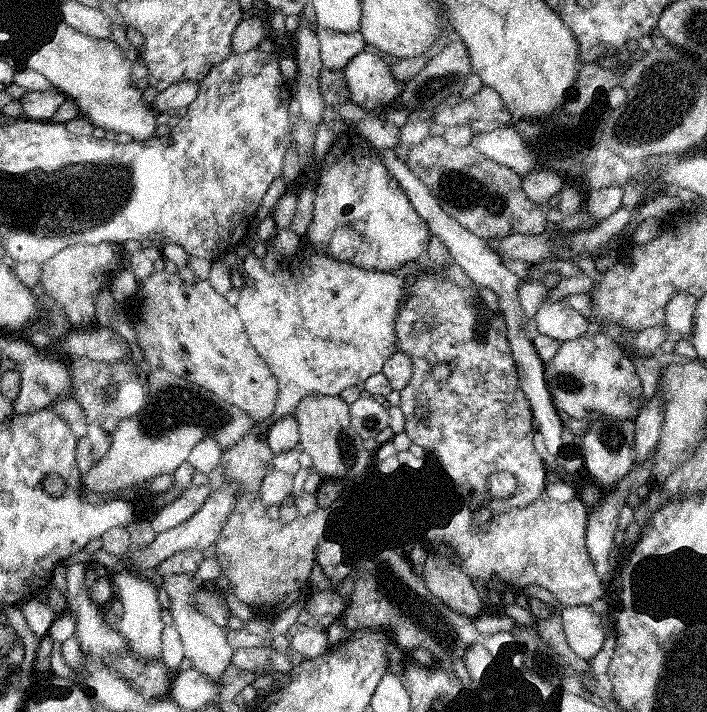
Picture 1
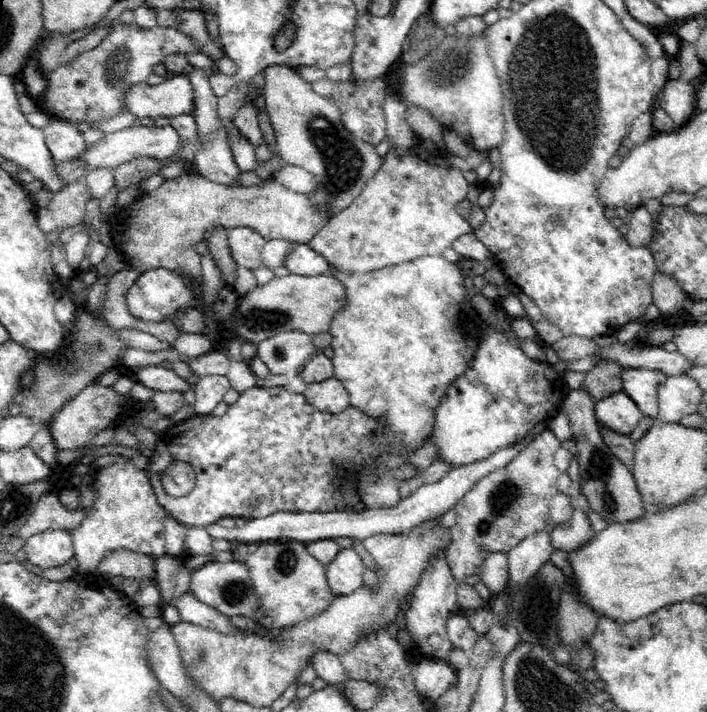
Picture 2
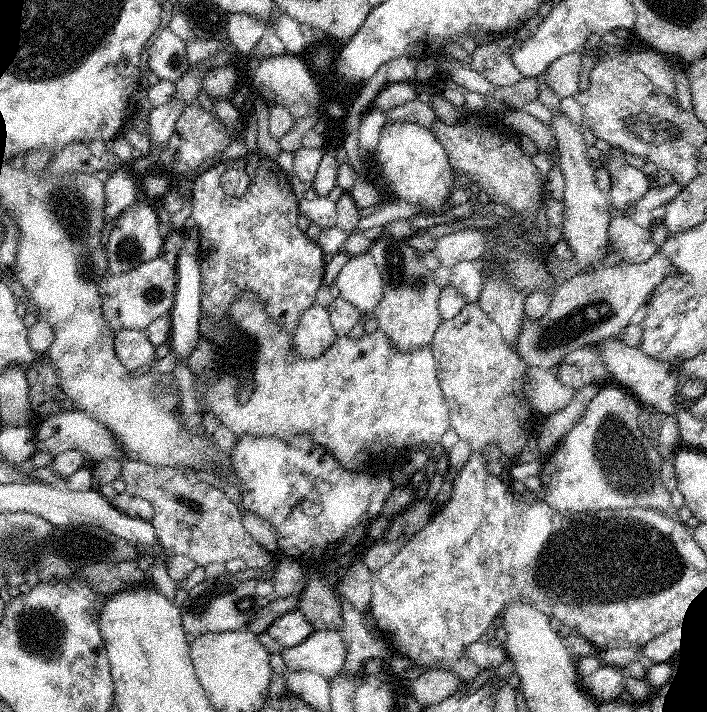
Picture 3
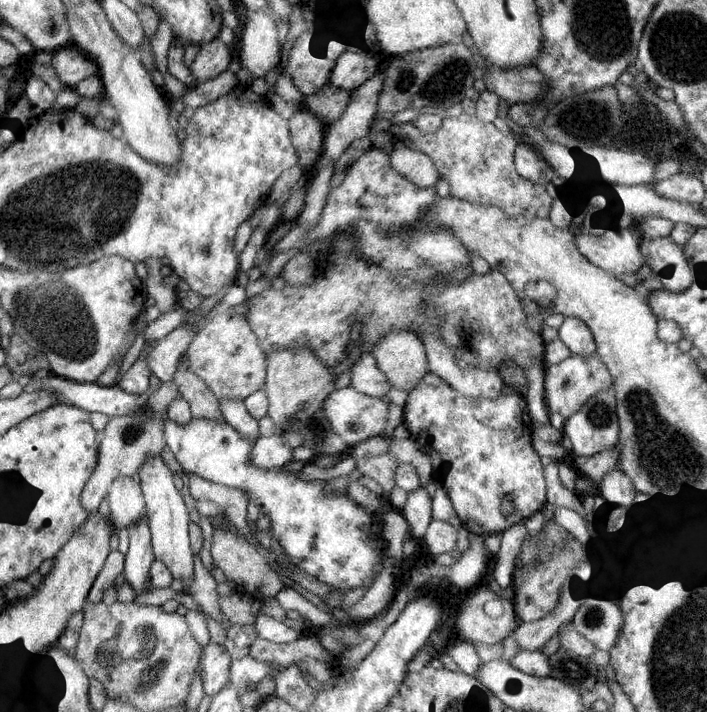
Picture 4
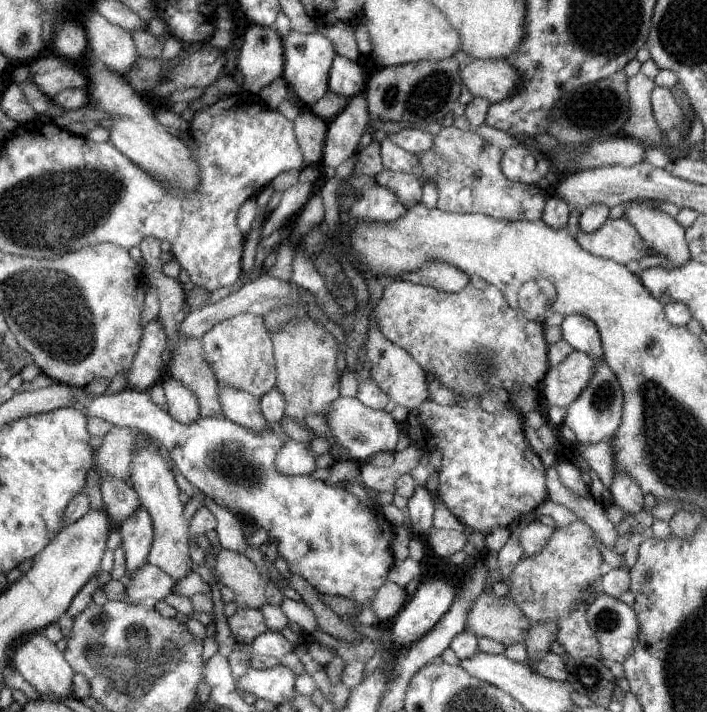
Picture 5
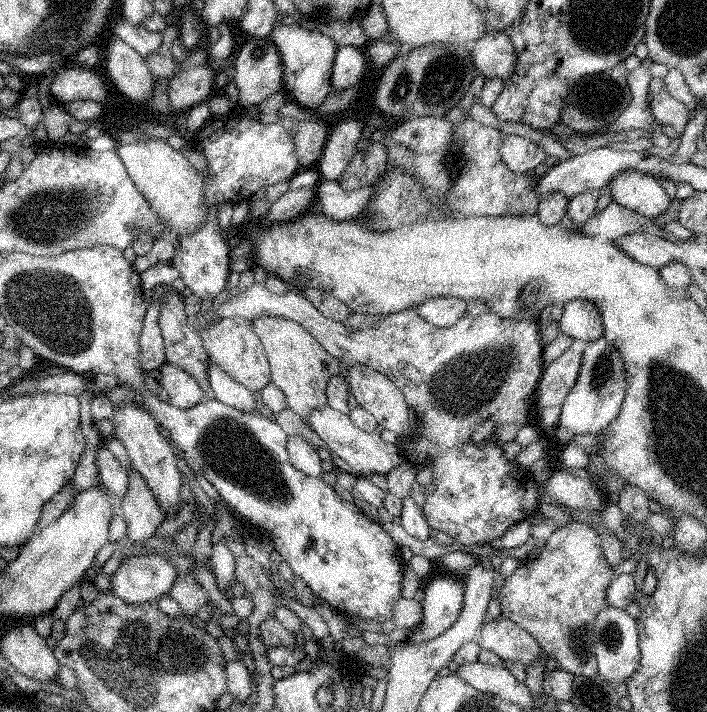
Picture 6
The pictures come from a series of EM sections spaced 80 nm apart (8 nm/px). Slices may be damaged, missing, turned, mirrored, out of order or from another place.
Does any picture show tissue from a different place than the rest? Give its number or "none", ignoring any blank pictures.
none

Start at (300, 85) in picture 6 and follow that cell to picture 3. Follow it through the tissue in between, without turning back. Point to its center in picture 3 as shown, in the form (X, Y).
(322, 654)

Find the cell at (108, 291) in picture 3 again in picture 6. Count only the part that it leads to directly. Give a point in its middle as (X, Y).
(562, 375)

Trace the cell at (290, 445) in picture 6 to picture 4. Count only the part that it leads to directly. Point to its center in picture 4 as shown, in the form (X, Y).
(271, 452)

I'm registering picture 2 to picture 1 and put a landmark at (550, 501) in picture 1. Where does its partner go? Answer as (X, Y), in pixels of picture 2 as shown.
(167, 524)

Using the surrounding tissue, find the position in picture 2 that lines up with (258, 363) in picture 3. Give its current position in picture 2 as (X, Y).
(351, 451)

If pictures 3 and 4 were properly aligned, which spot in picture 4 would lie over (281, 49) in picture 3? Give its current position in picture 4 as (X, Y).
(482, 650)

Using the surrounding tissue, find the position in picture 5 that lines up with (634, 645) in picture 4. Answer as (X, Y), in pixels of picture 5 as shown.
(644, 647)

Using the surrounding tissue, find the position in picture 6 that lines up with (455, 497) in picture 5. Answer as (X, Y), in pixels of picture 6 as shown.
(446, 520)

